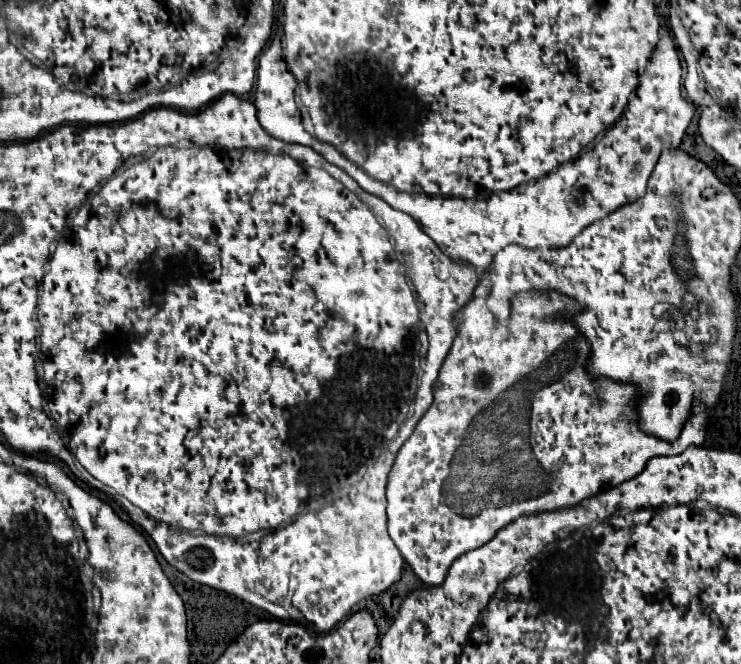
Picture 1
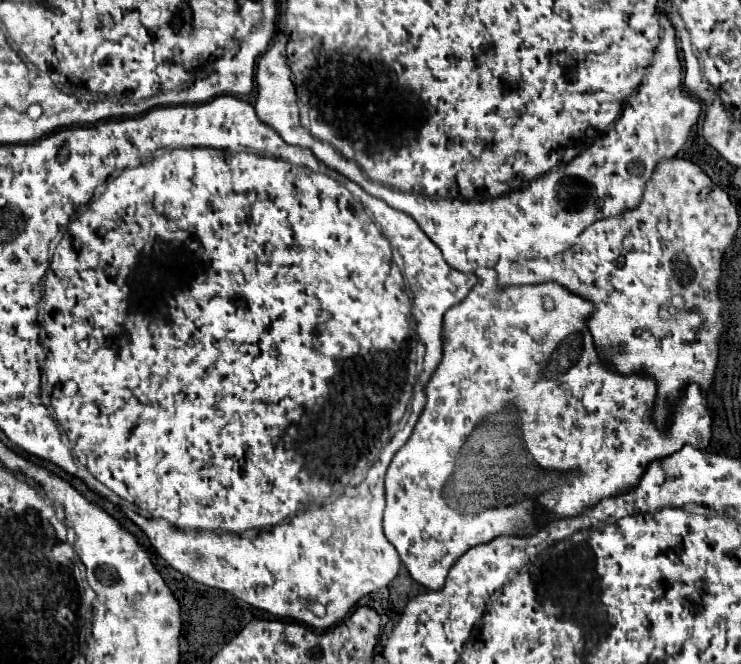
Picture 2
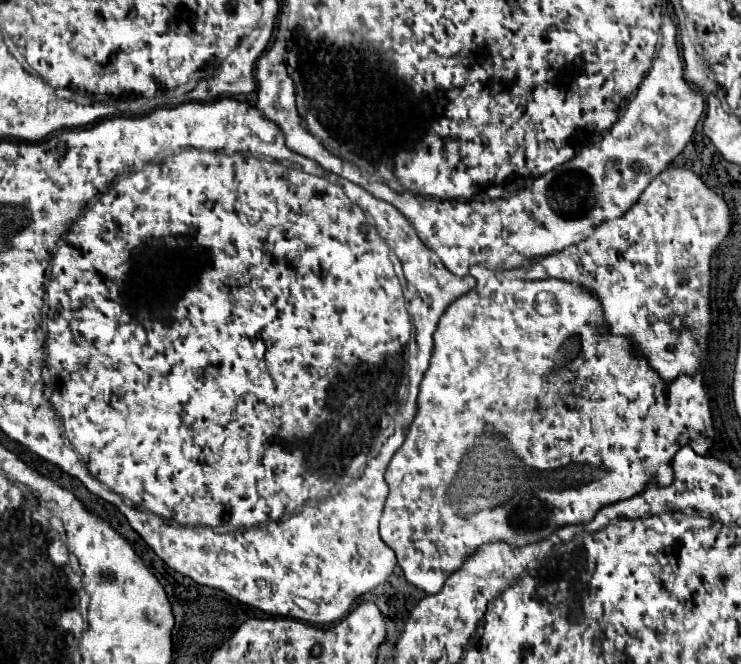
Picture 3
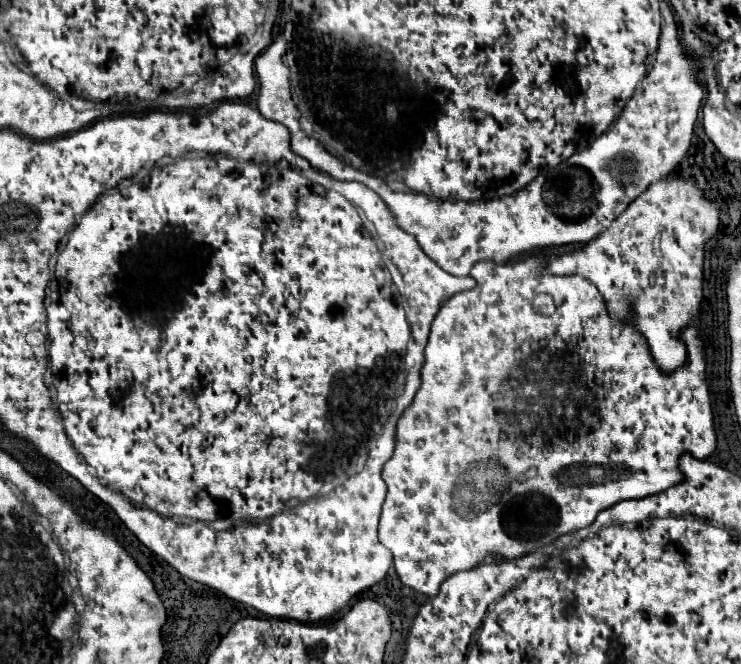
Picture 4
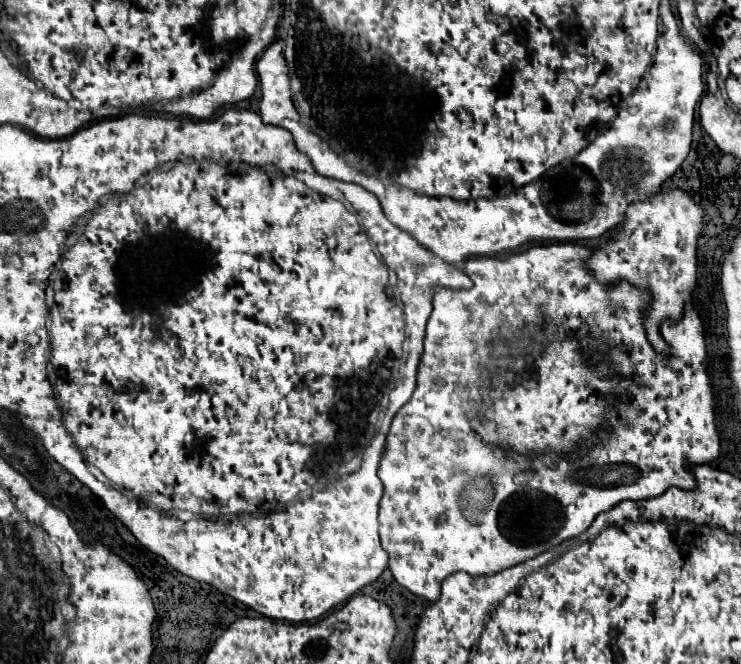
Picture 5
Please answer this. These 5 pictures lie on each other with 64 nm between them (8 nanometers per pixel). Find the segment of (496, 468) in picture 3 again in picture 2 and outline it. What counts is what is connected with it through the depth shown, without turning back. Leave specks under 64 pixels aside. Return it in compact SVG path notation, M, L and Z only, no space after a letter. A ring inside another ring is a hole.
M478 268L474 274L478 276L476 286L470 290L470 294L464 298L464 302L450 308L444 316L444 320L446 320L446 326L444 326L444 356L442 356L442 362L438 364L432 380L426 386L426 396L428 396L426 408L420 414L420 420L416 422L410 440L396 452L396 456L392 458L392 464L386 472L384 534L394 544L394 548L398 550L400 560L408 568L410 576L418 584L422 584L430 590L440 590L444 586L444 578L446 578L448 570L452 568L452 564L464 552L468 552L470 548L474 548L478 544L486 544L500 534L532 532L530 528L536 528L538 524L544 524L546 520L552 520L552 518L576 516L586 506L592 506L600 498L616 496L616 494L636 486L636 482L640 480L640 476L644 474L644 470L648 468L648 464L652 460L670 456L670 454L682 450L684 444L692 444L694 448L704 450L710 442L712 420L710 420L710 414L708 414L708 408L706 408L706 398L702 396L702 390L696 384L688 384L688 388L684 390L684 396L680 398L680 402L676 404L676 412L672 414L672 426L670 426L668 432L660 432L652 424L650 408L652 408L652 402L654 402L654 396L656 396L654 380L646 378L646 376L620 376L620 374L608 372L608 368L604 368L604 364L600 364L600 358L596 354L592 336L590 336L590 332L584 324L584 320L594 312L594 308L584 298L572 296L570 292L564 292L564 288L560 288L558 284L536 284L536 286L524 286L524 288L500 288L500 284L496 280L496 272L488 270L488 268ZM546 296L550 296L554 300L552 310L544 310L544 298ZM594 376L600 376L600 386L596 386L594 408L590 412L584 406L584 390L590 384L594 384ZM506 404L510 408L510 414L508 414L510 418L502 416L500 422L494 424L494 428L488 428L488 424L480 424L484 418L502 412L502 408Z

